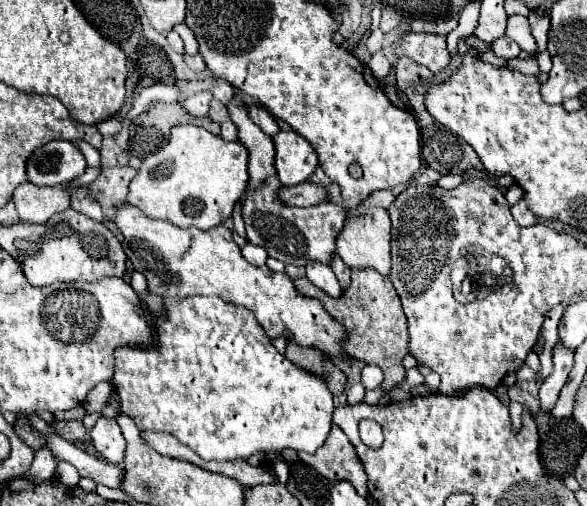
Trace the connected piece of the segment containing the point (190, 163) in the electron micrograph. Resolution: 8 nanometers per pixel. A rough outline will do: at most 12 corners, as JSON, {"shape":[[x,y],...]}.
{"shape":[[176,126],[128,204],[200,230],[248,186],[242,142]]}

